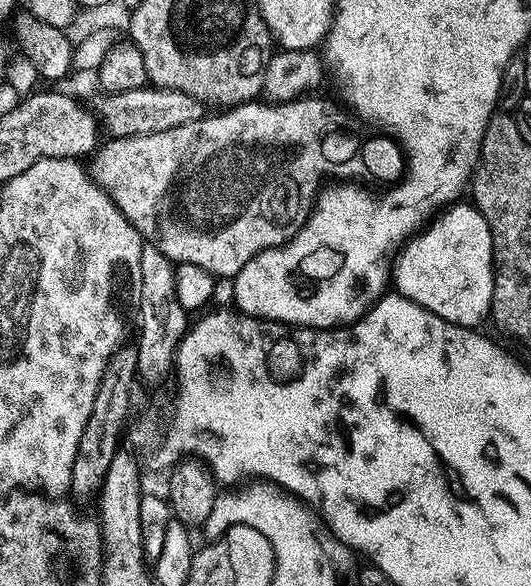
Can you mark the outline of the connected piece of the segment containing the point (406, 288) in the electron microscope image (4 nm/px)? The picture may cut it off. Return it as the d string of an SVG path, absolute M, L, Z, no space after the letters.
M461 204L442 208L433 222L429 221L400 246L397 262L391 265L391 281L397 284L394 286L401 296L439 315L439 319L471 329L480 326L480 321L491 313L493 244L487 219L483 219L477 206Z

